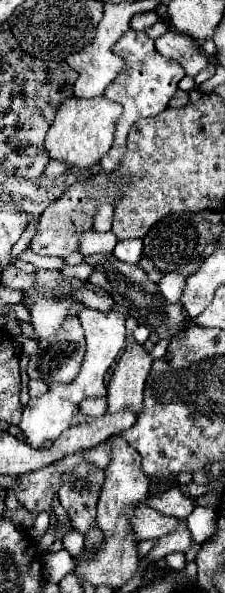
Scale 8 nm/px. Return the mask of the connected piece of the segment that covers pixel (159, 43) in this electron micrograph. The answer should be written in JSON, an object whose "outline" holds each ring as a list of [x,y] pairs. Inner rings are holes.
{"outline":[[[169,29],[163,37],[155,39],[155,47],[161,55],[169,55],[171,59],[179,61],[189,77],[195,77],[209,65],[209,59],[201,53],[197,43],[175,29]]]}

